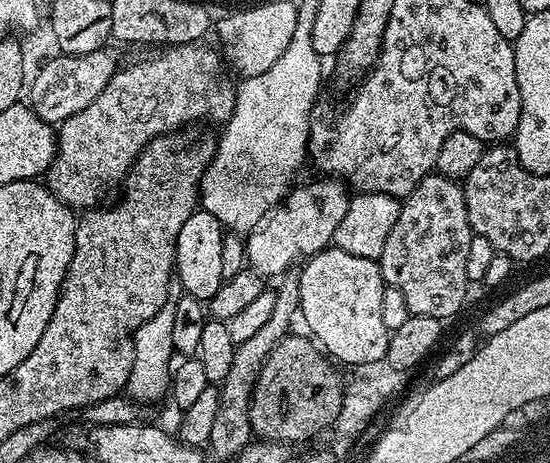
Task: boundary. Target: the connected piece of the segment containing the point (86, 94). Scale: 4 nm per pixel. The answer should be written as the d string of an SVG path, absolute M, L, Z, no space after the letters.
M106 46L99 50L91 50L91 54L66 56L57 54L54 60L49 60L37 72L37 77L32 77L27 88L27 100L35 114L43 118L43 122L60 126L71 114L79 114L79 110L87 110L99 94L103 94L103 86L111 82L117 72L119 59L112 52L112 47Z

